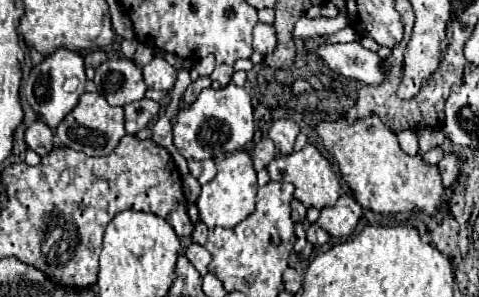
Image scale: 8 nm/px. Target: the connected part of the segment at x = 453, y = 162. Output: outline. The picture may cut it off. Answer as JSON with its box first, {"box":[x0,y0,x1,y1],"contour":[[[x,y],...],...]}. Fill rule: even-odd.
{"box":[439,154,461,188],"contour":[[[447,154],[441,162],[439,162],[439,170],[441,170],[441,178],[443,178],[443,186],[451,188],[457,184],[459,172],[461,172],[461,158],[457,154]]]}

